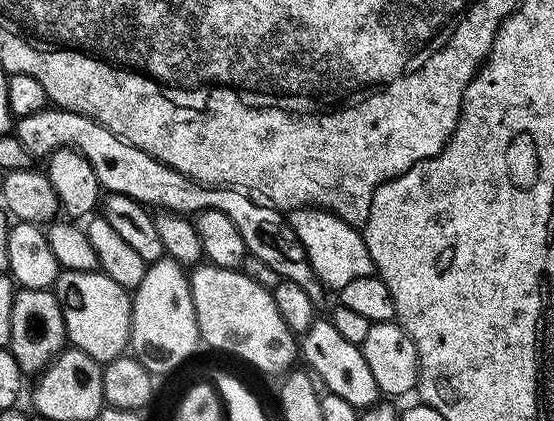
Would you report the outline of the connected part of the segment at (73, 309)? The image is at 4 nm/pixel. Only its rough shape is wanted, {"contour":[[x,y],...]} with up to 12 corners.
{"contour":[[102,271],[53,290],[70,346],[100,365],[131,341],[132,296]]}

